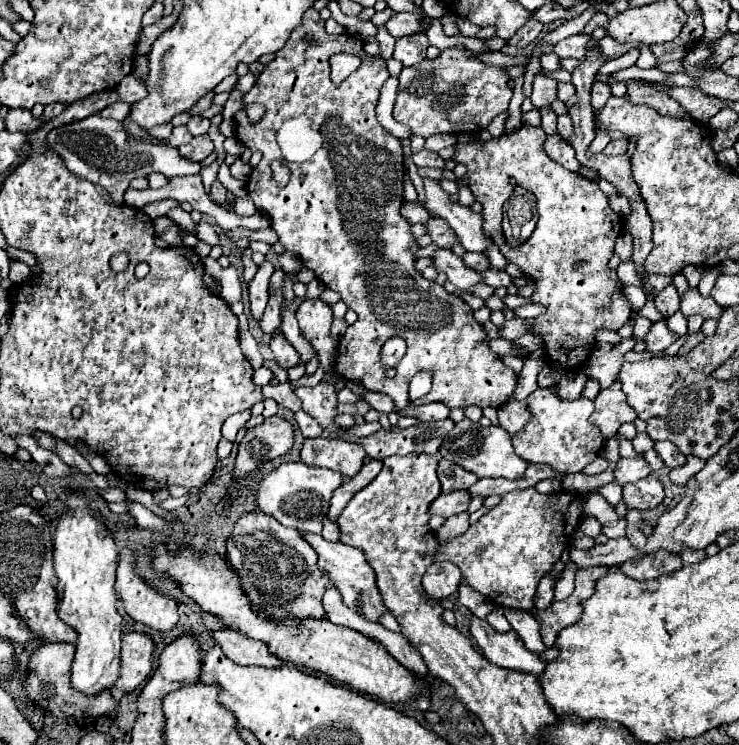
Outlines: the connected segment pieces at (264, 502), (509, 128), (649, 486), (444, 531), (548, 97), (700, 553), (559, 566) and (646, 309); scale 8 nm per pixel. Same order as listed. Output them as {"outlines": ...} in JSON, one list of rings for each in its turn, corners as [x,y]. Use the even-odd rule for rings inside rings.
{"outlines":[[[[286,462],[280,464],[274,472],[264,476],[260,488],[256,492],[256,502],[262,512],[274,516],[280,524],[302,530],[302,532],[322,532],[322,520],[326,516],[326,506],[330,506],[332,492],[342,484],[342,474],[312,468],[304,462]],[[322,508],[322,510],[320,510]]],[[[516,78],[514,79],[514,82],[514,93],[507,111],[508,118],[506,119],[504,133],[512,132],[522,125],[521,117],[523,115],[523,112],[521,110],[521,104],[525,99],[525,96],[523,94],[523,78]]],[[[646,476],[644,480],[638,480],[634,484],[624,484],[622,496],[628,508],[648,510],[648,508],[658,506],[664,500],[664,488],[658,478]]],[[[462,512],[458,516],[452,516],[448,520],[444,520],[442,528],[436,530],[436,538],[438,538],[438,544],[444,544],[456,536],[462,536],[466,530],[468,530],[468,512]]],[[[542,74],[534,76],[530,100],[536,108],[550,106],[550,102],[558,100],[558,82],[554,78],[548,78],[548,76],[542,76]]],[[[684,548],[684,550],[682,550],[682,560],[684,560],[684,564],[696,564],[696,562],[700,562],[700,560],[704,560],[704,558],[706,558],[704,550],[692,550],[692,548]]],[[[558,560],[558,562],[554,564],[554,568],[540,580],[538,590],[536,590],[536,606],[538,606],[538,610],[544,610],[544,608],[548,608],[548,606],[552,604],[552,600],[554,600],[556,580],[560,578],[562,570],[564,570],[564,562]]],[[[650,300],[647,302],[648,304],[645,304],[638,314],[640,314],[640,316],[646,316],[646,318],[652,320],[652,322],[660,322],[660,320],[662,320],[662,314],[655,307],[654,301]]]]}

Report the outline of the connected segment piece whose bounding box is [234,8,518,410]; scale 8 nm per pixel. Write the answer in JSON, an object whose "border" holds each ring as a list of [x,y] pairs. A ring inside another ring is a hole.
{"border":[[[310,8],[302,24],[290,34],[286,46],[276,52],[276,58],[264,68],[258,76],[254,88],[244,96],[244,104],[262,104],[266,108],[260,122],[250,122],[248,114],[236,112],[236,136],[238,140],[248,146],[250,150],[260,150],[262,162],[252,170],[248,178],[248,196],[254,200],[258,210],[264,210],[270,220],[272,228],[278,234],[280,244],[296,254],[306,268],[310,268],[318,280],[326,284],[326,288],[336,290],[342,294],[342,302],[358,314],[358,320],[346,328],[344,336],[338,342],[338,356],[336,356],[336,372],[346,380],[362,382],[368,390],[384,392],[394,400],[398,410],[408,406],[422,406],[430,402],[444,402],[450,408],[456,406],[480,406],[480,408],[498,408],[514,398],[514,388],[518,376],[510,370],[498,354],[490,350],[490,338],[482,324],[474,320],[474,310],[458,296],[444,290],[444,286],[422,278],[416,272],[416,252],[420,250],[412,230],[412,224],[400,214],[404,204],[404,152],[398,138],[390,136],[376,120],[376,106],[382,84],[388,80],[388,68],[382,58],[372,58],[364,52],[364,42],[356,34],[328,34],[324,30],[324,20],[320,14]],[[312,34],[314,44],[304,42],[302,36]],[[334,52],[346,52],[362,58],[362,64],[356,72],[352,72],[340,84],[334,84],[330,78],[330,64],[328,58]],[[296,116],[306,116],[312,120],[316,130],[326,136],[324,146],[314,152],[314,156],[302,164],[288,164],[290,168],[290,182],[280,188],[272,176],[270,164],[280,160],[280,146],[276,144],[278,128]],[[400,336],[408,344],[406,356],[398,362],[398,372],[394,378],[386,378],[382,364],[380,364],[380,350],[382,344],[392,338]],[[418,372],[432,374],[432,390],[428,396],[420,400],[410,400],[408,384]]]}

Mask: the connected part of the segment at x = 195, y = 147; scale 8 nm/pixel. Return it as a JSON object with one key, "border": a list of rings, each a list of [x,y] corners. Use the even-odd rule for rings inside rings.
{"border":[[[204,134],[204,136],[194,138],[190,144],[180,146],[178,152],[180,152],[182,158],[188,158],[188,160],[192,160],[192,162],[200,163],[208,154],[214,152],[214,144],[212,144],[212,140]]]}

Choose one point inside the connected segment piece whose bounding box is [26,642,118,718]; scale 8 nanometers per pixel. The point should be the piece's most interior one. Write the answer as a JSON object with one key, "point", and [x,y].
{"point":[49,665]}

